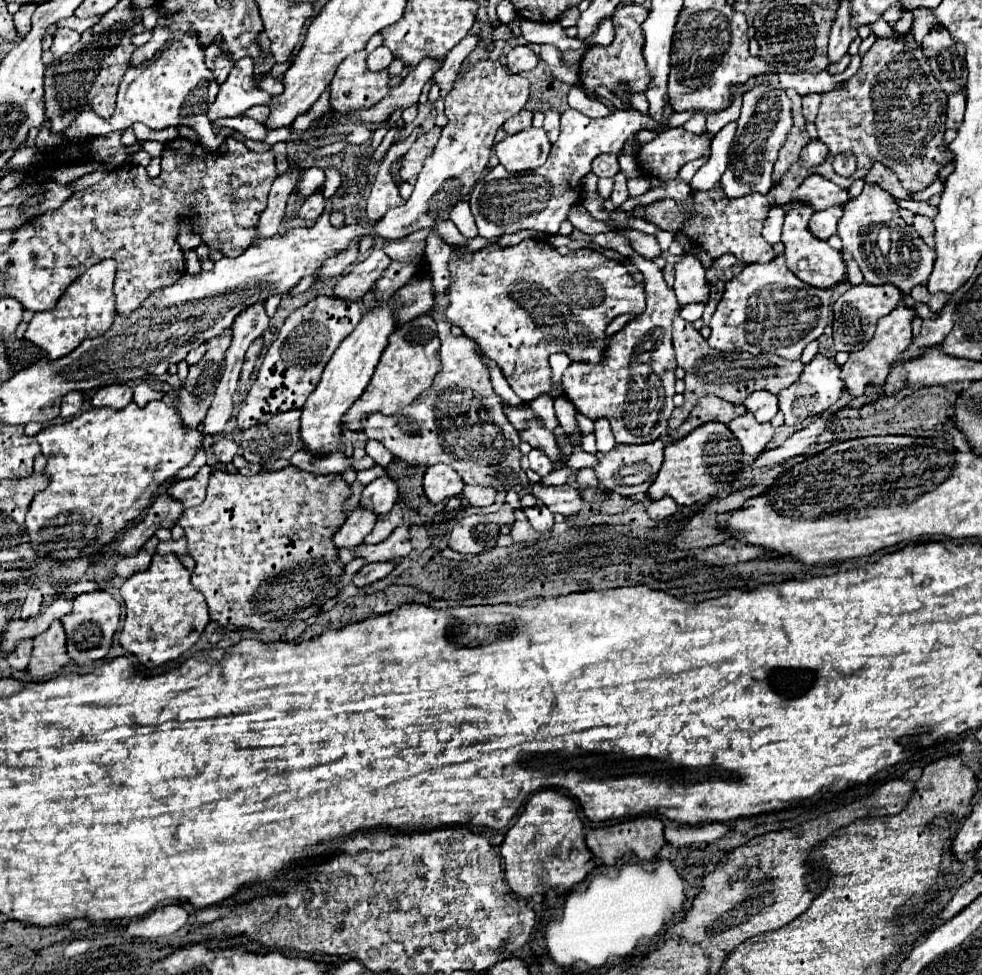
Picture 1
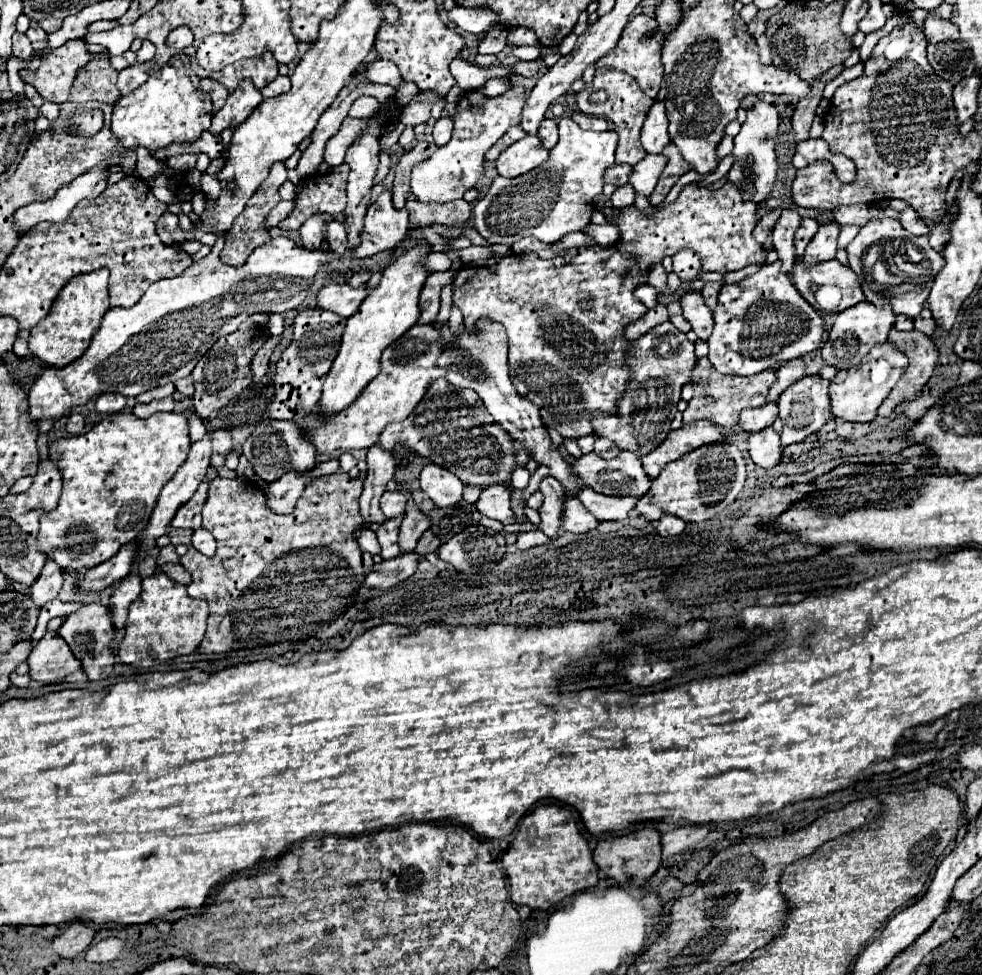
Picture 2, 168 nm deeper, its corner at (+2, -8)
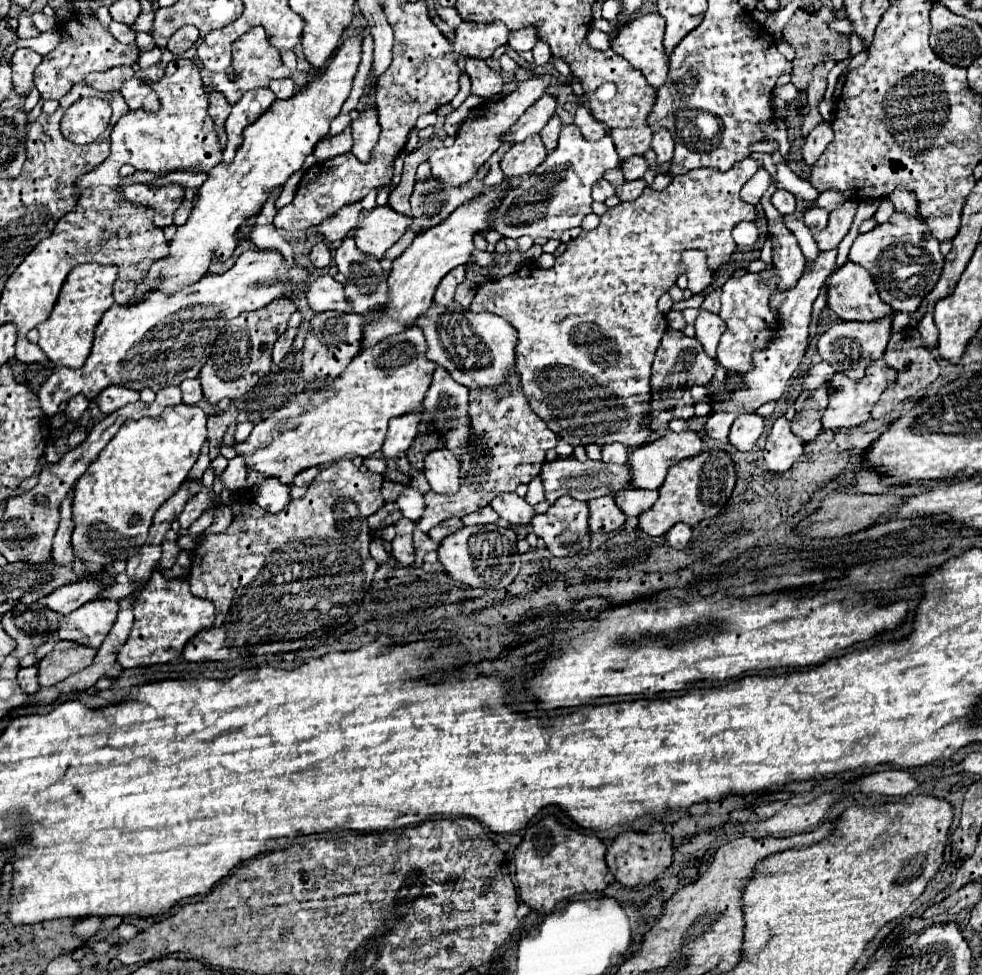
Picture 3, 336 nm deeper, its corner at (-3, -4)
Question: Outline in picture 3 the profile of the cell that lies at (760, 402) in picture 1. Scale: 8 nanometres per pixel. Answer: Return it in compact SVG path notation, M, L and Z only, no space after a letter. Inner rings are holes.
M742 414L734 420L728 442L740 452L748 452L754 448L762 430L764 430L764 418L760 418L758 414Z

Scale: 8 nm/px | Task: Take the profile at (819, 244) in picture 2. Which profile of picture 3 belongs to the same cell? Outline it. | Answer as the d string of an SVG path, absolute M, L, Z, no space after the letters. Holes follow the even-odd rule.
M830 250L826 254L818 254L818 260L814 262L812 268L806 268L798 284L788 290L784 296L786 300L778 306L778 328L776 336L770 340L770 344L762 350L754 350L752 354L752 368L742 374L742 384L730 384L728 386L728 398L724 402L714 402L712 412L704 424L704 432L710 438L720 440L722 444L728 442L728 432L732 422L740 414L756 412L762 404L766 402L776 402L782 398L788 380L800 366L804 352L808 348L808 334L810 334L810 322L812 322L812 304L824 284L824 280L830 276L830 270L834 270L834 260L836 260L836 250Z

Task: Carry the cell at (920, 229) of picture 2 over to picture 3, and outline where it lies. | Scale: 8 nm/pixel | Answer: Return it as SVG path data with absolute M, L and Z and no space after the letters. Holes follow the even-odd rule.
M896 188L896 190L890 192L886 198L894 204L894 208L896 208L898 212L916 214L916 210L918 210L918 206L916 206L916 198L914 198L914 192L910 192L910 190L906 190L906 188Z

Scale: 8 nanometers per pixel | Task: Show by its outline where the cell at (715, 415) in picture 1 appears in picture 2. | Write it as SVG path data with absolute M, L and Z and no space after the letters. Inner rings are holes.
M697 420L693 424L683 424L677 430L671 430L665 438L665 442L653 450L653 454L643 456L645 472L651 478L657 478L659 472L665 468L665 464L673 462L675 458L711 442L723 442L727 436L723 434L723 426L711 422L711 420Z

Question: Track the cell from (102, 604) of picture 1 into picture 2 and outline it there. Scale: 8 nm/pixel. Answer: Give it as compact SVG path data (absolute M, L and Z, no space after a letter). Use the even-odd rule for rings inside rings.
M93 602L93 604L85 604L81 606L77 612L69 614L63 622L63 626L59 628L59 636L69 644L71 652L75 654L75 658L81 662L83 672L87 674L89 680L101 680L107 678L113 670L115 664L115 654L111 650L111 642L115 638L115 630L113 630L113 618L107 606Z

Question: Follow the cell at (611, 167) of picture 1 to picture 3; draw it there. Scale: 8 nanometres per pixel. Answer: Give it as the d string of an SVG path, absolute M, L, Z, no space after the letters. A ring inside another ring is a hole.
M634 156L622 162L622 172L626 180L638 180L644 176L646 170L648 170L648 162L644 156Z

